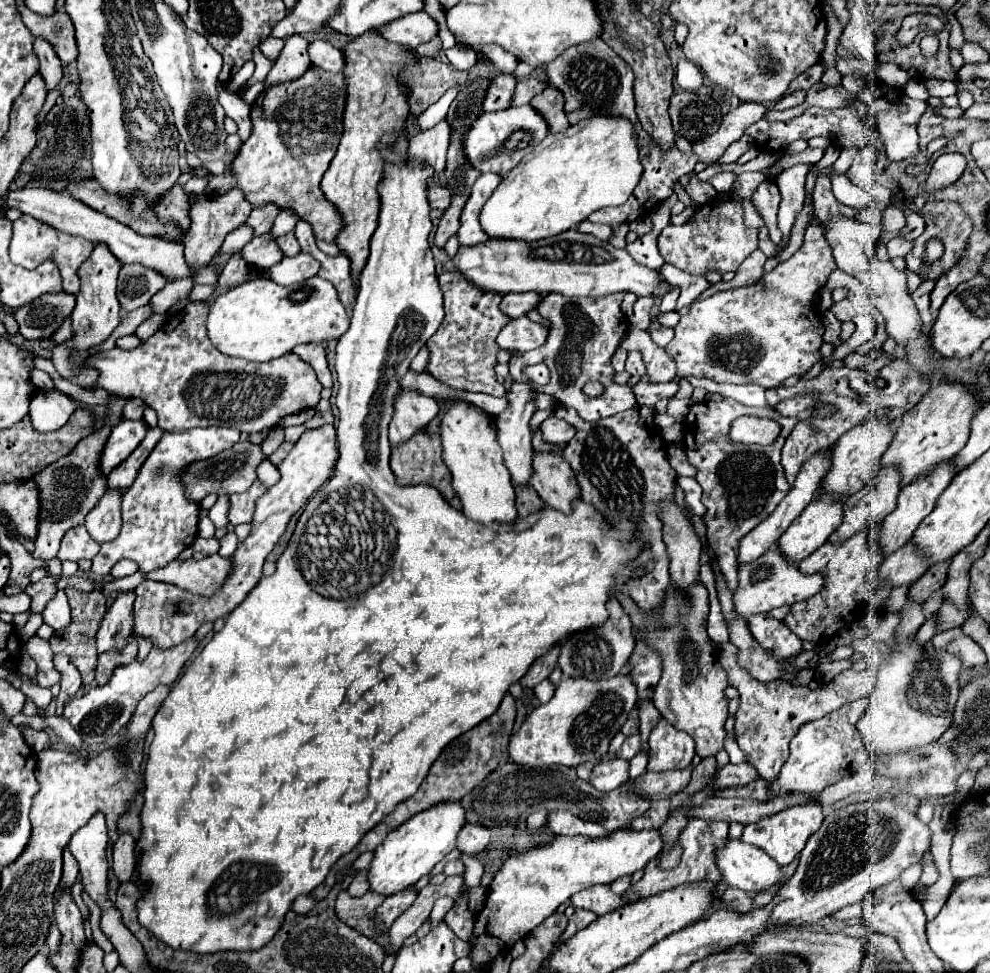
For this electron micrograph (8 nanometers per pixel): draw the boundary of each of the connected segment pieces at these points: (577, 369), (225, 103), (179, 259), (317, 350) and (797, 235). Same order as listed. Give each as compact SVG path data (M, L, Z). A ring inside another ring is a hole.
M551 293L549 297L543 297L537 311L541 317L545 317L549 325L547 341L525 353L515 353L509 361L511 379L517 383L527 383L525 375L521 373L523 365L531 363L545 363L551 371L551 381L541 391L563 403L565 407L577 409L577 413L585 421L597 421L603 417L611 417L615 413L621 413L635 405L635 397L629 387L617 385L613 381L615 369L611 365L611 357L617 351L621 339L627 333L627 319L621 313L621 301L623 293L609 295L609 297L565 297L561 293ZM589 381L599 381L603 385L603 395L591 399L583 393L583 385Z
M219 89L219 103L226 116L232 118L237 124L239 137L249 137L249 133L251 133L251 119L249 119L251 105L245 103L237 93L227 93L225 89Z
M15 189L15 191L7 191L5 195L5 207L7 209L19 209L21 213L27 213L43 223L49 223L51 227L55 227L57 231L69 233L69 235L77 235L83 237L91 243L105 243L109 247L109 251L119 259L119 263L141 263L157 273L161 273L165 279L179 279L179 277L193 277L195 284L216 285L219 275L207 266L194 272L183 259L183 241L169 241L169 239L161 239L161 237L149 237L149 235L141 235L133 229L129 229L129 225L121 223L121 221L113 221L113 217L105 217L103 213L97 213L95 209L89 209L89 205L81 205L81 201L75 201L73 197L69 197L69 193L55 193L49 189Z
M309 343L309 345L299 345L297 349L293 349L293 353L297 353L299 357L303 357L303 361L311 363L321 385L323 387L331 387L331 371L327 367L327 355L325 355L325 347L319 343Z
M806 198L803 209L798 213L793 225L789 245L787 245L788 247L782 250L777 257L780 262L784 262L789 259L801 247L806 227L812 218L813 201L811 198Z

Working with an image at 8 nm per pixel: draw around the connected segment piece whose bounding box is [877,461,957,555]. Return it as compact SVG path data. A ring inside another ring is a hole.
M945 461L945 463L935 465L935 469L929 471L927 475L917 477L913 483L901 487L895 511L889 513L889 517L885 517L885 521L881 523L881 537L879 537L877 545L881 545L883 555L889 555L889 553L897 551L901 545L905 545L913 537L913 533L919 527L919 523L935 509L937 497L945 491L945 487L951 483L955 473L957 473L957 469L953 467L953 461Z

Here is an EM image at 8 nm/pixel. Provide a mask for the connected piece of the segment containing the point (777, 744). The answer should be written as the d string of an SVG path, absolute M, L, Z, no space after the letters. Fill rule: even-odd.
M733 643L723 645L719 651L719 663L727 671L729 685L737 687L739 699L741 699L737 721L735 721L735 735L737 735L741 751L747 755L747 761L757 769L759 777L769 779L769 781L777 777L783 763L787 761L789 741L797 735L801 725L821 719L827 713L839 709L841 705L849 701L869 697L869 693L873 691L875 677L869 671L853 671L853 669L841 671L827 685L819 689L811 689L805 685L793 685L789 681L761 683L737 663L737 653L739 649Z

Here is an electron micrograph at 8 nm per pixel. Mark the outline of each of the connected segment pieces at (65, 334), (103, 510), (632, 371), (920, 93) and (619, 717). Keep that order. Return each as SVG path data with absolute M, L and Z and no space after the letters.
M65 319L63 323L61 323L61 327L57 327L57 331L51 335L51 339L53 339L55 344L61 343L61 341L65 341L65 339L69 339L71 337L71 325L69 325L69 319Z
M109 489L85 517L85 527L99 543L113 541L121 531L121 497L119 489Z
M628 352L626 364L625 364L625 370L631 375L631 376L643 376L646 374L646 367L643 363L642 356L639 352Z
M915 79L907 83L907 87L905 87L905 95L911 97L911 99L919 99L919 101L927 101L927 99L929 99L929 93L927 93L925 85L919 83L919 81L915 81Z
M617 675L607 681L589 681L585 677L561 681L553 699L545 705L537 705L521 729L511 735L509 761L527 767L577 767L579 763L595 761L623 727L635 703L637 685L631 675Z

